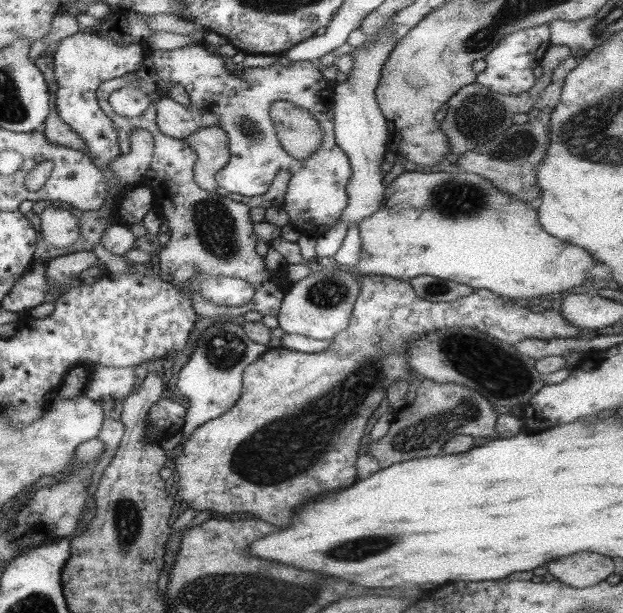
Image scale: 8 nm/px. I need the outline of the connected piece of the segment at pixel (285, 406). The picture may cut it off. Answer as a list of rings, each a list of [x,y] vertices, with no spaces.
[[[387,275],[360,277],[360,290],[349,316],[349,326],[335,334],[325,350],[303,353],[281,346],[268,349],[243,368],[240,396],[233,407],[195,428],[187,440],[177,445],[181,450],[172,452],[177,495],[187,504],[187,509],[211,513],[211,518],[251,513],[274,527],[285,528],[295,508],[311,502],[311,495],[321,497],[323,493],[345,489],[356,481],[357,445],[367,419],[379,406],[387,388],[393,386],[395,380],[405,380],[413,371],[409,367],[407,344],[434,329],[461,326],[475,327],[481,333],[487,331],[489,337],[509,345],[529,337],[542,340],[555,337],[553,331],[539,331],[541,315],[531,313],[519,303],[519,307],[515,307],[511,301],[517,300],[487,290],[474,290],[471,295],[452,302],[433,303],[419,299],[408,280]]]

